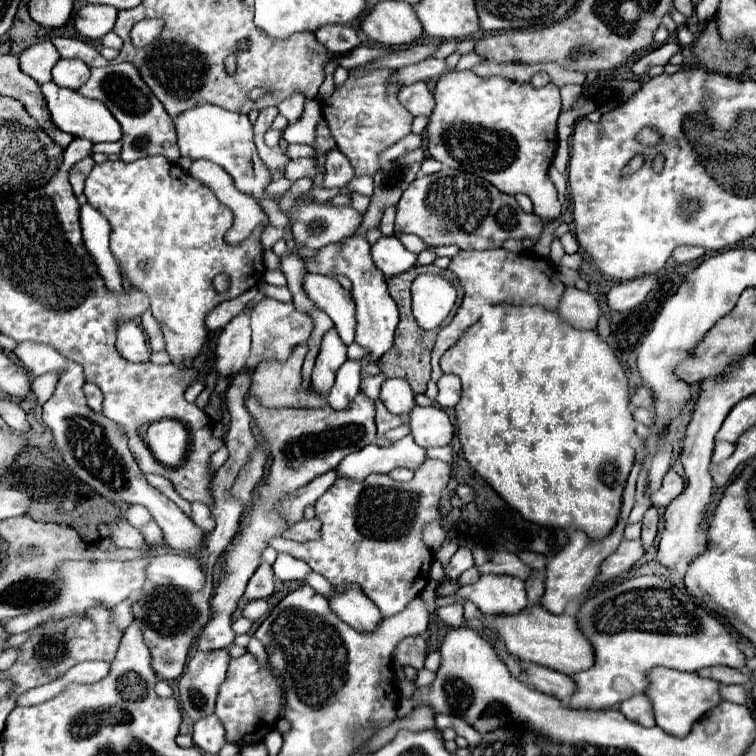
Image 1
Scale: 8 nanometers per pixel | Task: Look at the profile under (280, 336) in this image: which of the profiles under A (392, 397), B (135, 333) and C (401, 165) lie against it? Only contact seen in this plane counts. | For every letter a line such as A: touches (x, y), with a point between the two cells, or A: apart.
A: apart
B: apart
C: apart

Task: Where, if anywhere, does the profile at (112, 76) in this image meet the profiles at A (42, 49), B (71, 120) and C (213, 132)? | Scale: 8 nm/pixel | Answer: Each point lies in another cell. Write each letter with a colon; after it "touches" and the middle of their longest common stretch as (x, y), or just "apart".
A: apart
B: touches (107, 110)
C: touches (176, 136)

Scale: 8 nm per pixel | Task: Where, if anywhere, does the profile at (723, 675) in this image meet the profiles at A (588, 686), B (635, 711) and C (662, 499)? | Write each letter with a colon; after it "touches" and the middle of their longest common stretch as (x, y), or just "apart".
A: touches (720, 665)
B: apart
C: apart

